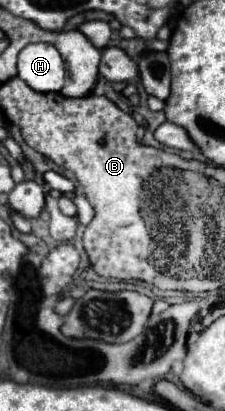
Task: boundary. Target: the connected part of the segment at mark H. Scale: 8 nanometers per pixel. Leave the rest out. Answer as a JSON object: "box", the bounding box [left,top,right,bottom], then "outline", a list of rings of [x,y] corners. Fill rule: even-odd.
{"box":[17,43,67,93],"outline":[[[31,43],[23,47],[17,69],[17,75],[37,93],[61,91],[67,77],[59,51],[47,43]]]}

